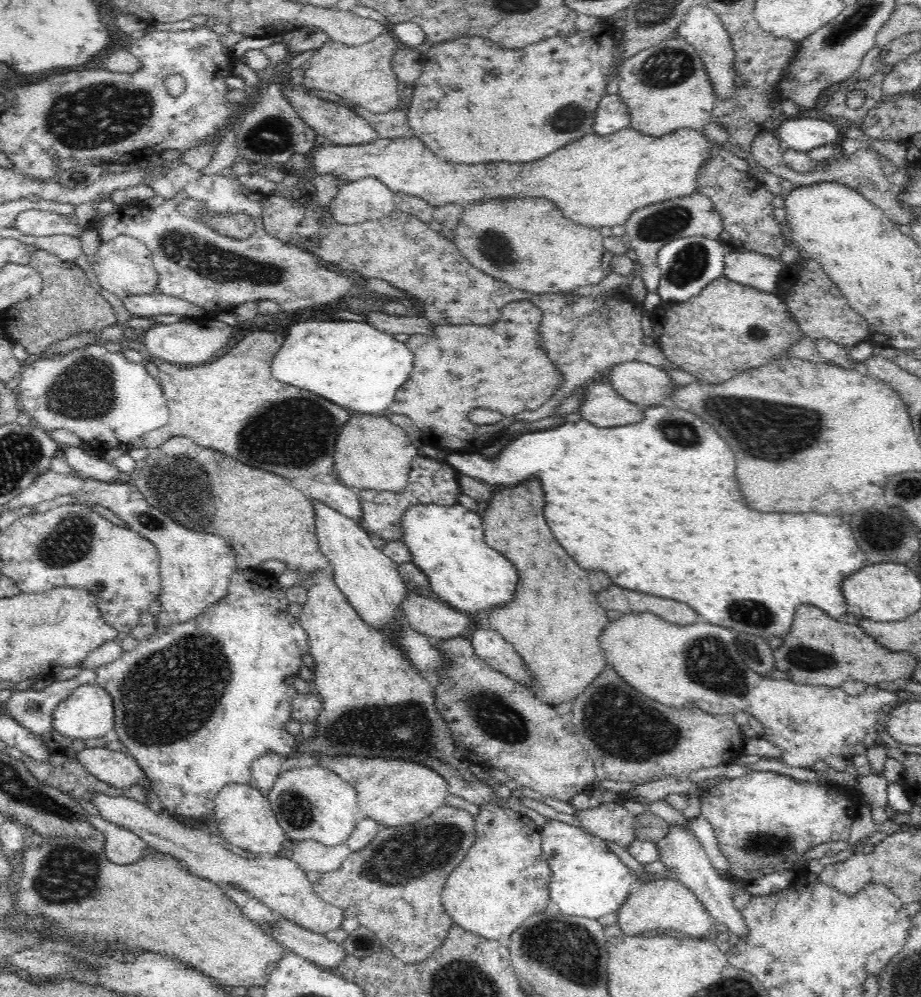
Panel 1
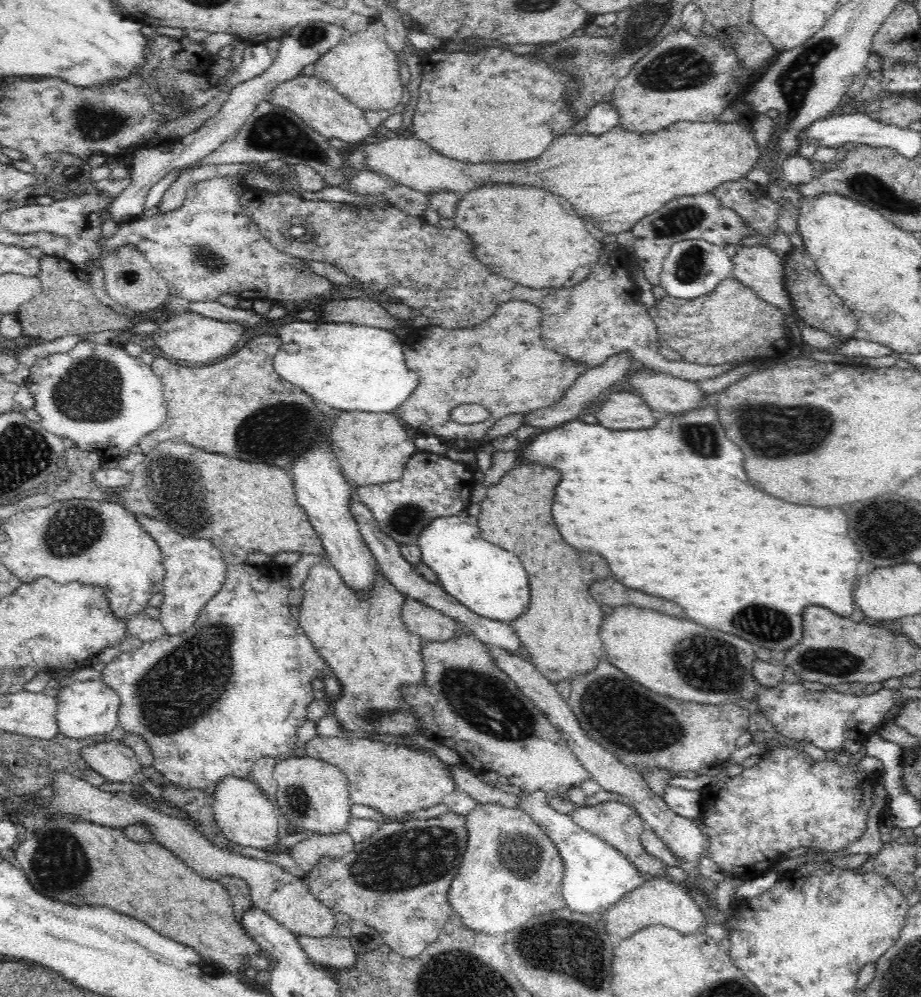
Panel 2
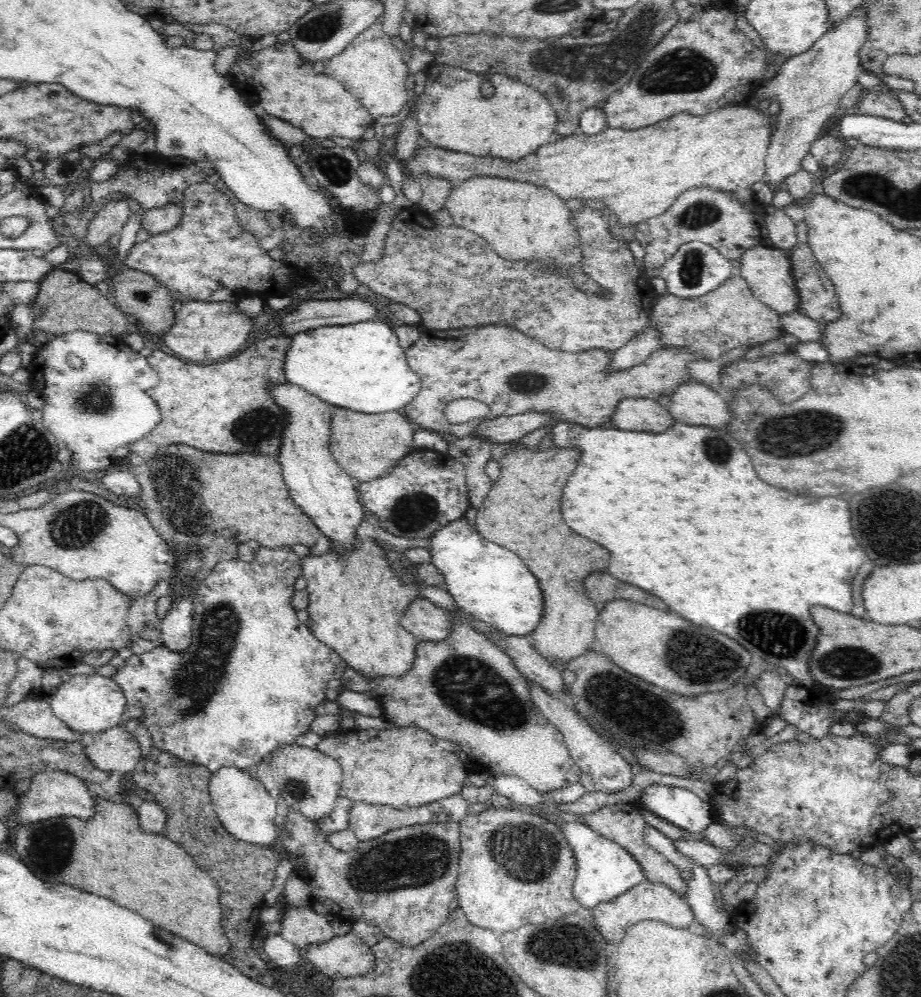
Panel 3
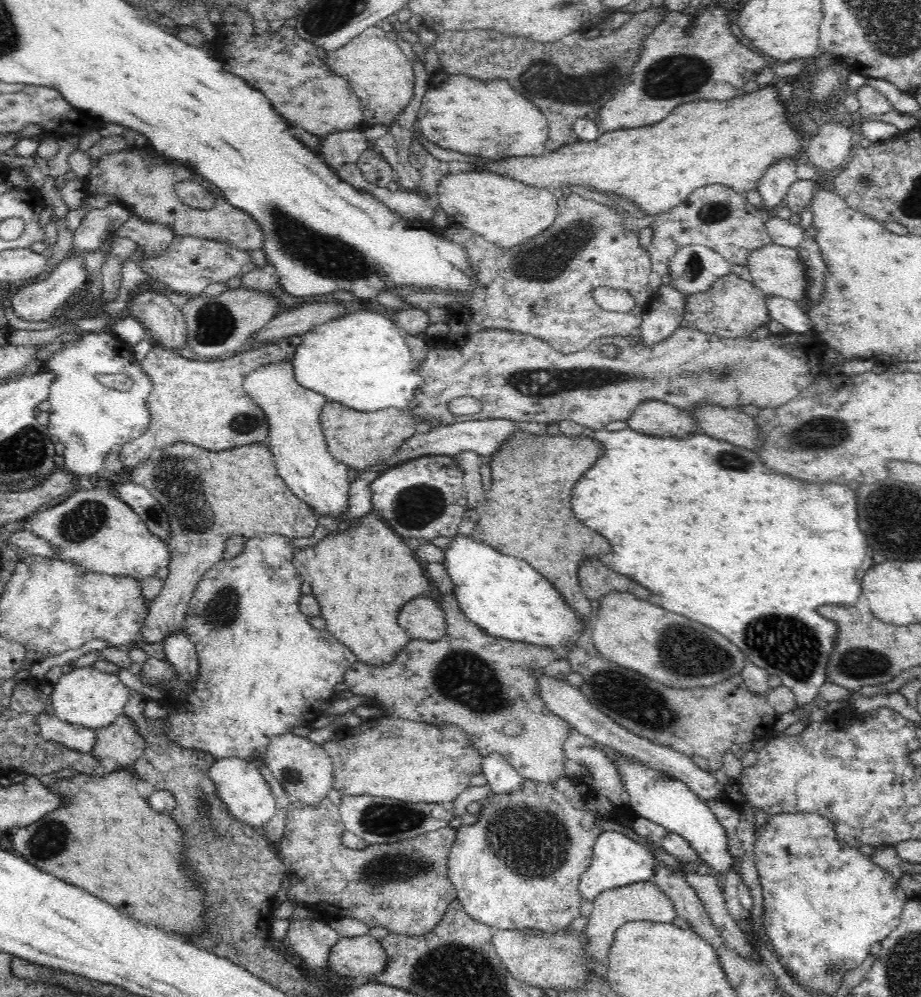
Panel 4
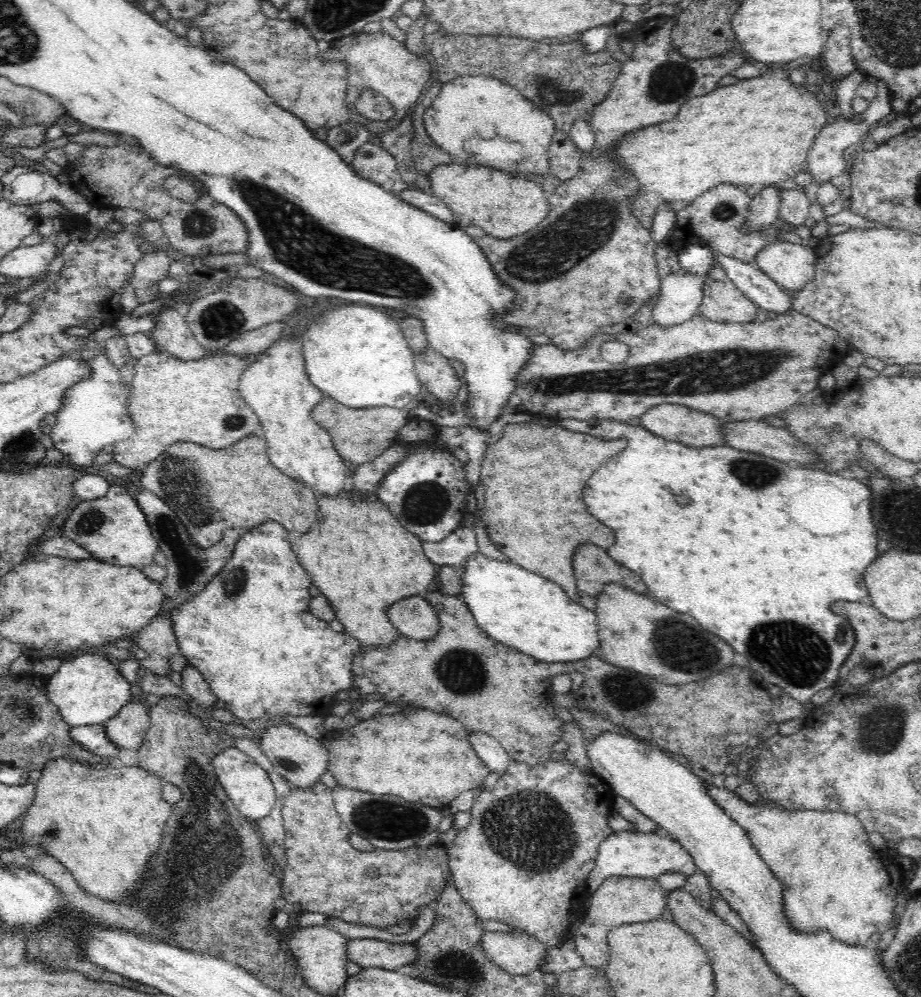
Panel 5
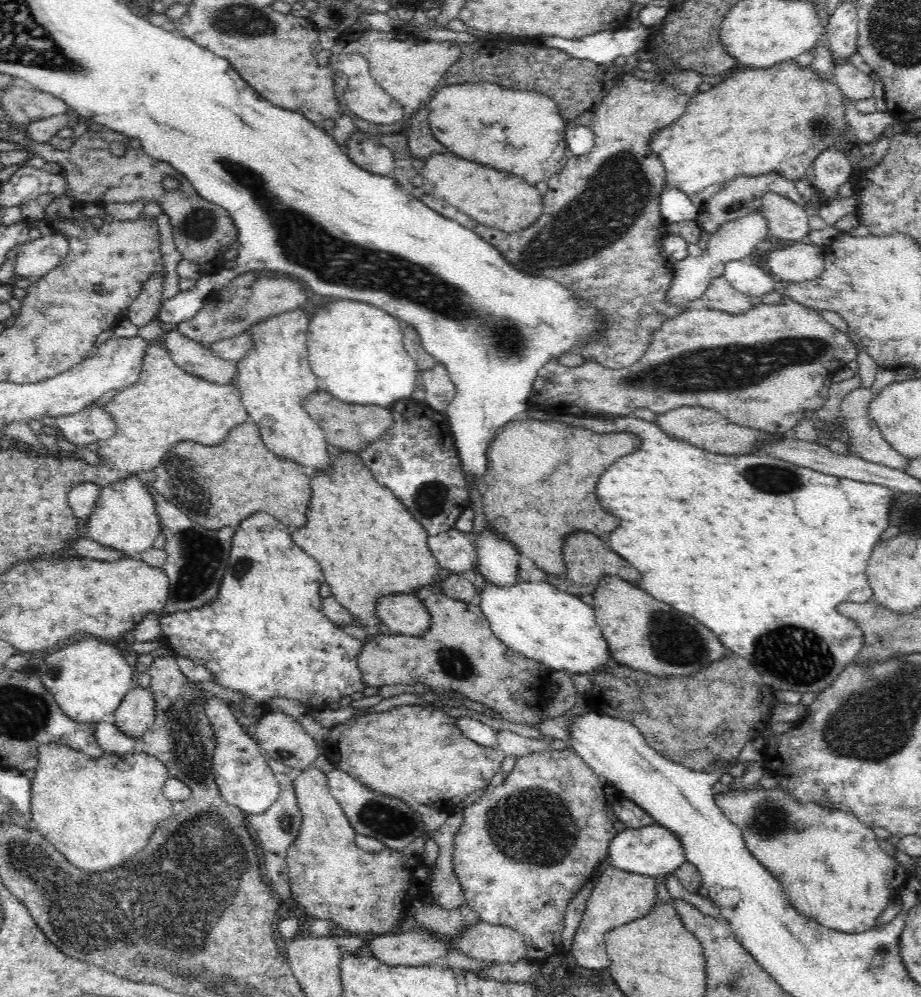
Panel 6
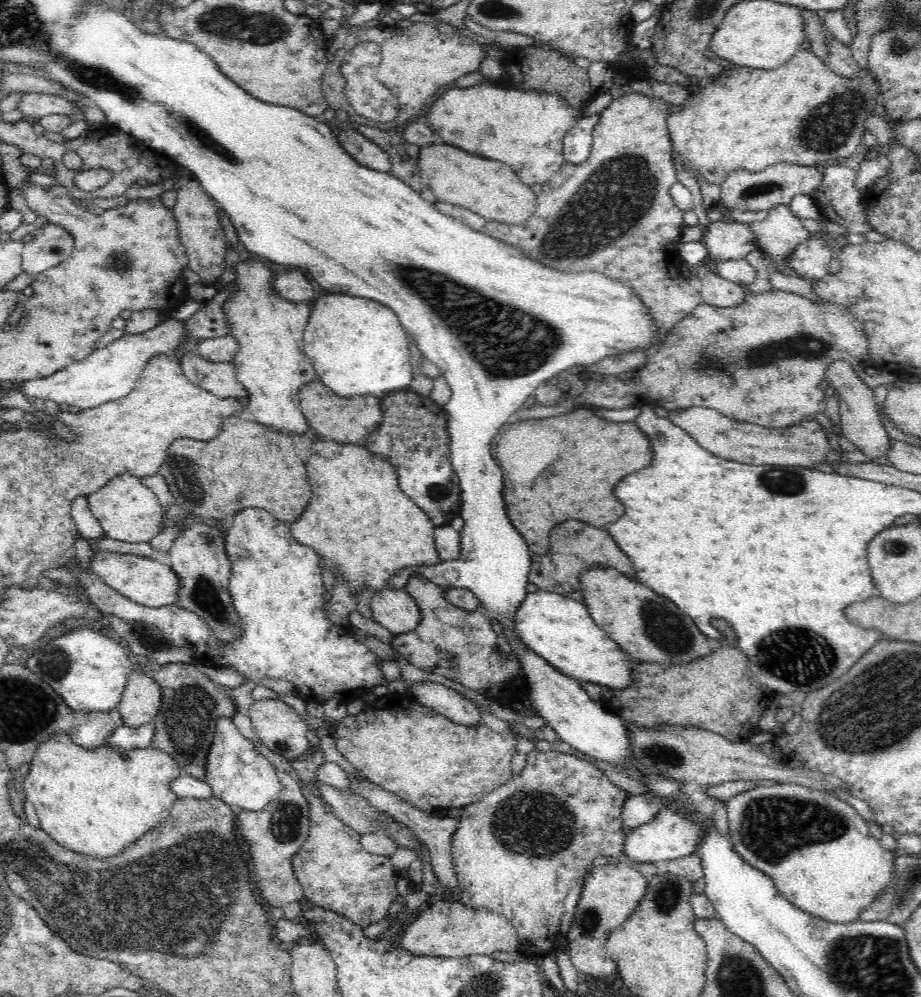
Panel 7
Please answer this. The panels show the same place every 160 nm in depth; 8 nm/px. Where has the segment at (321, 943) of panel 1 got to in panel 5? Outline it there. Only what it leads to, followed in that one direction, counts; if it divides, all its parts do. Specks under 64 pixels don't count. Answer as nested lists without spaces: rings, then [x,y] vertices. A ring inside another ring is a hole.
[[[374,938],[349,939],[347,960],[356,962],[361,969],[378,967],[384,970],[405,970],[417,957],[412,942],[390,943]]]

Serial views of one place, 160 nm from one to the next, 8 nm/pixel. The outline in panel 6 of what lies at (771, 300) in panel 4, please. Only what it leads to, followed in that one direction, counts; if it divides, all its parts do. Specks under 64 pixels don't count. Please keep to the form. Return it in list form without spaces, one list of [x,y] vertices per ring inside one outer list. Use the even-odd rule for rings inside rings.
[[[750,260],[726,262],[723,275],[742,294],[762,297],[774,290],[773,275]]]

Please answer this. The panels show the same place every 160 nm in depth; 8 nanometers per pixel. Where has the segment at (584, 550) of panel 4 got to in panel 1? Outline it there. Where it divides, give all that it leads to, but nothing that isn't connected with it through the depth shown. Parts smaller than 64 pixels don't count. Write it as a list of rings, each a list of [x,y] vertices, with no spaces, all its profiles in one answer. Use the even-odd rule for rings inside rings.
[[[528,480],[516,488],[504,488],[500,494],[494,492],[492,495],[496,498],[488,503],[482,518],[486,542],[490,548],[510,558],[510,562],[520,574],[520,580],[516,586],[514,600],[506,606],[490,609],[485,624],[501,634],[520,654],[533,678],[527,687],[540,702],[553,706],[560,706],[562,702],[573,702],[598,674],[602,674],[606,666],[606,658],[600,648],[600,634],[610,620],[606,618],[606,612],[600,612],[604,608],[598,606],[594,594],[606,590],[612,582],[604,572],[586,572],[578,568],[576,562],[556,542],[542,514],[544,492],[538,480]]]

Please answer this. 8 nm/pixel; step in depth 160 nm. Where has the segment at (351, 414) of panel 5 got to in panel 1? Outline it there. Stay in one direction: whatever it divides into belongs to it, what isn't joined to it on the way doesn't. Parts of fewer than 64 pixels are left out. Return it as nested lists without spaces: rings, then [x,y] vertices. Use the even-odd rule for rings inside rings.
[[[356,416],[340,432],[334,448],[334,477],[348,488],[361,490],[404,490],[409,480],[416,446],[398,425],[382,416]]]

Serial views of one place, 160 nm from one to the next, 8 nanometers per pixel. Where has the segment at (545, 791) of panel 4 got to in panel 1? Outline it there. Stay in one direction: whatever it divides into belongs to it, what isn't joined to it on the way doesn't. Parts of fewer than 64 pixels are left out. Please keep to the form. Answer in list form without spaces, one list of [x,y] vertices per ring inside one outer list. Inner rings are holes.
[[[482,804],[476,823],[476,838],[468,855],[456,866],[446,886],[442,890],[442,906],[453,924],[464,930],[490,940],[498,940],[500,936],[510,936],[524,920],[546,910],[551,900],[550,880],[552,871],[548,861],[542,855],[542,828],[538,827],[530,817],[497,804]]]

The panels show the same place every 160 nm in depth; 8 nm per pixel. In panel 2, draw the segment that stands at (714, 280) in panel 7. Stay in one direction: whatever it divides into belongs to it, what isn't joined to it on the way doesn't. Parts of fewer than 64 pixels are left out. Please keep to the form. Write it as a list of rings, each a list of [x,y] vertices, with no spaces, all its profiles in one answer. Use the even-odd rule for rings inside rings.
[[[732,277],[722,280],[712,292],[692,300],[666,295],[656,300],[648,311],[657,326],[660,348],[668,347],[684,361],[705,366],[738,365],[738,362],[744,362],[748,358],[753,361],[760,348],[768,348],[786,336],[784,313],[778,307],[762,300],[749,286]]]

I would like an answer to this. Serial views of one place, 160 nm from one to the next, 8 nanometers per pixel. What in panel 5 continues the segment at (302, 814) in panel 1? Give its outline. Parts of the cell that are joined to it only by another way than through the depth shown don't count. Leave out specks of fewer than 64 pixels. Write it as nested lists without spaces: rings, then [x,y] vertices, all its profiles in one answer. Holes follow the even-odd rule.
[[[278,725],[266,729],[258,738],[263,753],[270,759],[274,770],[282,775],[295,788],[312,788],[320,782],[322,774],[327,771],[329,764],[329,752],[318,739],[308,736],[301,729],[292,725]]]

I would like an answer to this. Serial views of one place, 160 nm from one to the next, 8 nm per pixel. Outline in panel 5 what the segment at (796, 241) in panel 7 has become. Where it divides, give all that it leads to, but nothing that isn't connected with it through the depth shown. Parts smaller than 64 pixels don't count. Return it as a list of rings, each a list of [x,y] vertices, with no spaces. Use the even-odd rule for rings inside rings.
[[[800,188],[784,189],[780,192],[780,218],[791,226],[810,223],[810,206],[812,201]]]

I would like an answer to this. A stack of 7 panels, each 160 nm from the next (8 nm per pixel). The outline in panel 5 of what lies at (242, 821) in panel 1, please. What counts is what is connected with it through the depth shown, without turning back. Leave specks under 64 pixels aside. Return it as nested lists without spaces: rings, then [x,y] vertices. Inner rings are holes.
[[[230,746],[230,748],[216,754],[213,767],[217,774],[217,779],[241,815],[254,823],[270,814],[277,797],[275,786],[268,772],[253,758],[250,758],[250,755],[244,754],[235,746]]]

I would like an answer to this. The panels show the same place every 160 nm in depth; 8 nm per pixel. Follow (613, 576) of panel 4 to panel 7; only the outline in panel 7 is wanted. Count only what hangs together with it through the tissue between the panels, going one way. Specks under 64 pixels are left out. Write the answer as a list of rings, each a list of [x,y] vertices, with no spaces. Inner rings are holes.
[[[568,520],[564,524],[555,526],[550,536],[550,552],[548,554],[533,554],[529,572],[529,582],[536,584],[538,589],[546,592],[566,595],[579,587],[579,577],[590,570],[592,566],[608,566],[616,568],[618,572],[634,578],[636,570],[630,558],[616,546],[610,534],[602,528],[594,528],[587,522]]]

